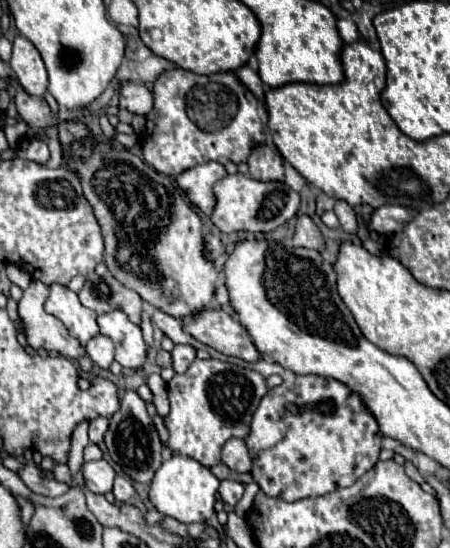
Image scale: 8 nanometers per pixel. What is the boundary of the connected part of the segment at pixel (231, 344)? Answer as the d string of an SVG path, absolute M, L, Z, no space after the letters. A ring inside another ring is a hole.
M204 309L194 315L192 321L184 325L184 329L198 339L200 343L244 361L258 361L260 351L252 343L248 331L222 309Z

